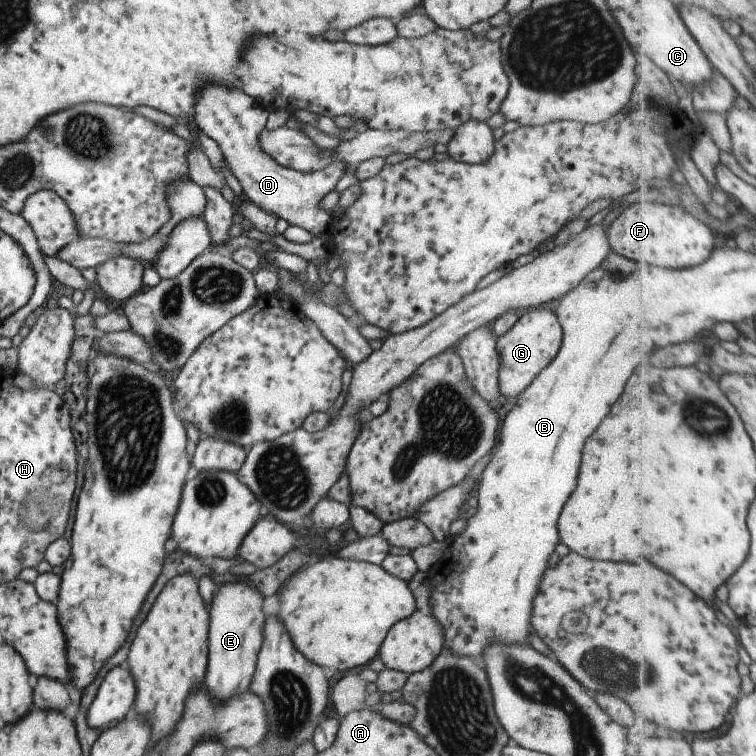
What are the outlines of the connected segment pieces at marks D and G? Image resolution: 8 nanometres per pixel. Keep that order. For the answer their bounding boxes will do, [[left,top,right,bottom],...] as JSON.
[[191,88,347,239],[495,308,561,396]]

